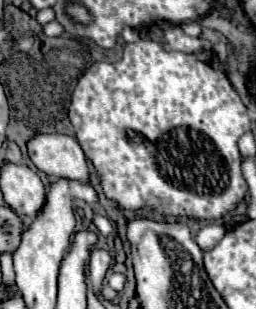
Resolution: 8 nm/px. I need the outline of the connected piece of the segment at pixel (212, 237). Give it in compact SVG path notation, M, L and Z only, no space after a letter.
M208 224L204 226L198 236L196 236L196 244L202 250L210 250L214 244L218 244L222 240L222 236L226 234L226 228L222 224Z

